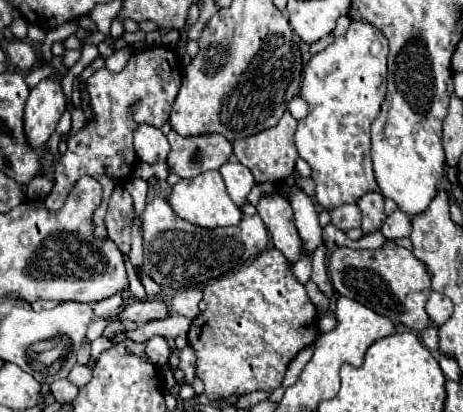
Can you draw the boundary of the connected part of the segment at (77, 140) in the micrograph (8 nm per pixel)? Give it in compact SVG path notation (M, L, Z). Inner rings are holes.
M151 47L135 53L121 73L97 69L87 79L87 93L93 119L77 135L69 137L65 155L61 155L55 163L55 185L51 195L45 199L45 207L49 211L57 211L59 207L63 207L67 193L79 177L95 177L103 185L103 201L95 209L95 237L107 239L103 219L109 197L117 185L125 185L133 177L131 173L137 165L137 153L133 149L133 131L143 123L161 127L169 119L169 111L179 87L181 63L177 55L167 47Z

